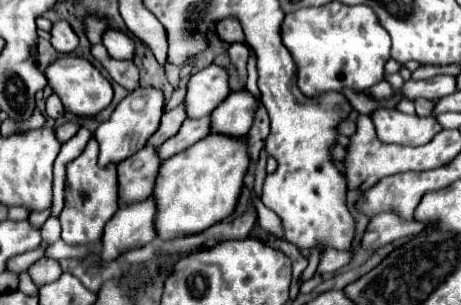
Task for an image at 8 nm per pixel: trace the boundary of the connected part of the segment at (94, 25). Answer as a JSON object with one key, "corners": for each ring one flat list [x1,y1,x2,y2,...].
{"corners":[[87,19,85,21,85,29,87,29,89,41,95,45,95,43,101,41,103,33,109,29,109,23,105,19]]}

